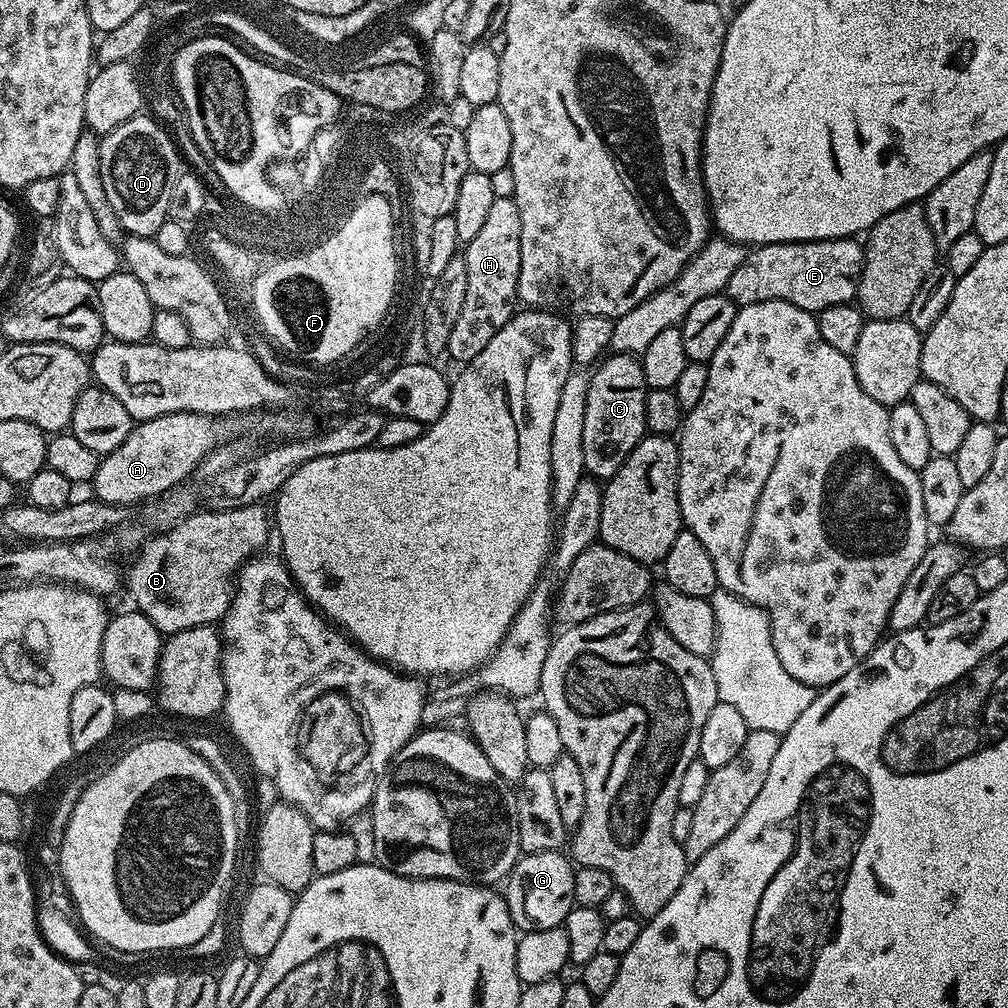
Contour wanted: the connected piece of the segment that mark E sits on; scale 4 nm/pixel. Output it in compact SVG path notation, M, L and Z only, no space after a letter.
M856 238L761 244L753 247L738 270L730 274L726 294L737 306L781 300L819 314L826 306L851 304L856 300L863 265L864 246Z

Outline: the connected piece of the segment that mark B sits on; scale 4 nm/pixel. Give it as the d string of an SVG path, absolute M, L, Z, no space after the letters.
M263 503L247 504L241 508L227 508L226 510L193 511L183 520L172 525L167 530L161 530L151 538L145 539L139 545L140 557L126 568L126 588L132 595L135 607L162 634L171 634L190 630L194 626L203 624L215 625L223 621L228 607L232 604L234 581L240 567L253 556L265 551L264 543L270 536L270 512L264 509Z

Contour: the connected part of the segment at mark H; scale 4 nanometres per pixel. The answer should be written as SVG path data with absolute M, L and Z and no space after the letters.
M496 198L490 206L486 223L469 244L463 245L462 253L467 273L466 300L451 331L446 352L459 362L467 362L482 354L490 338L510 322L518 308L516 291L522 262L522 217L518 215L515 200Z

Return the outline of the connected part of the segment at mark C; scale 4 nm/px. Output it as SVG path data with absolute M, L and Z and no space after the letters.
M610 354L595 365L586 394L586 426L582 426L582 458L589 477L607 482L626 462L630 450L646 435L646 398L650 391L639 359L632 354Z

